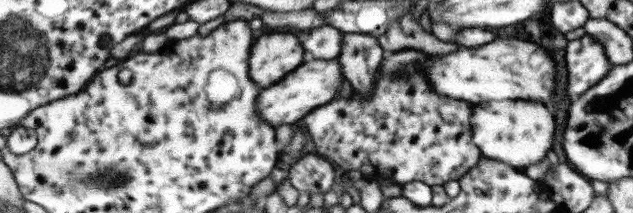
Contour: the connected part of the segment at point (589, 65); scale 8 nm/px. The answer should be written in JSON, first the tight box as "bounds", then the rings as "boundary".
{"bounds":[567,34,610,98],"boundary":[[[589,34],[581,40],[569,41],[567,46],[567,68],[569,68],[569,98],[579,98],[587,92],[587,88],[599,84],[609,73],[610,60],[605,46],[599,40],[593,40]]]}

